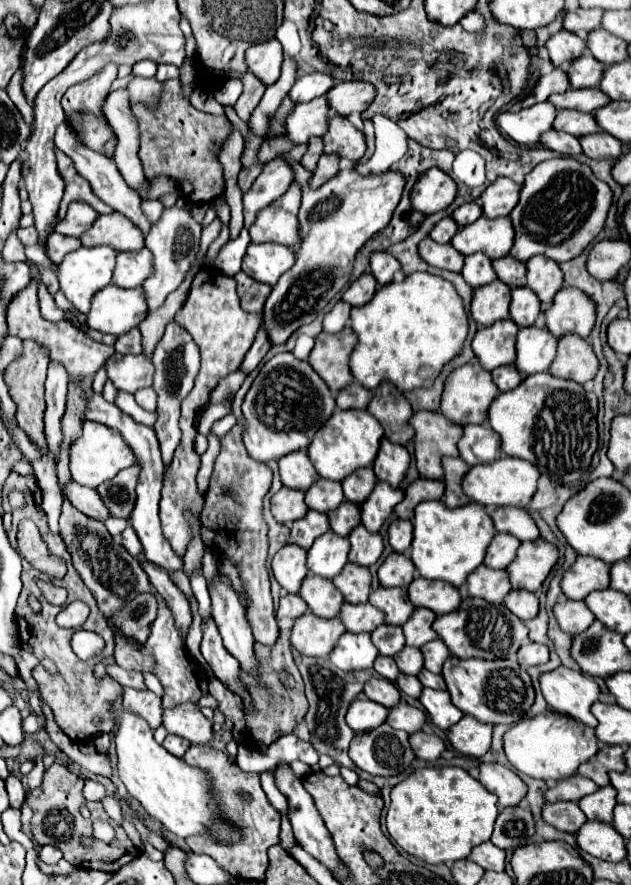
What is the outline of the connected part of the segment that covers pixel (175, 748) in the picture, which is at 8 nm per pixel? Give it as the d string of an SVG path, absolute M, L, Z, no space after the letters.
M168 734L166 736L166 740L162 742L162 746L170 752L170 754L174 754L174 756L184 756L184 752L190 748L190 742L186 740L186 738L180 738L180 736L176 736L176 734Z

